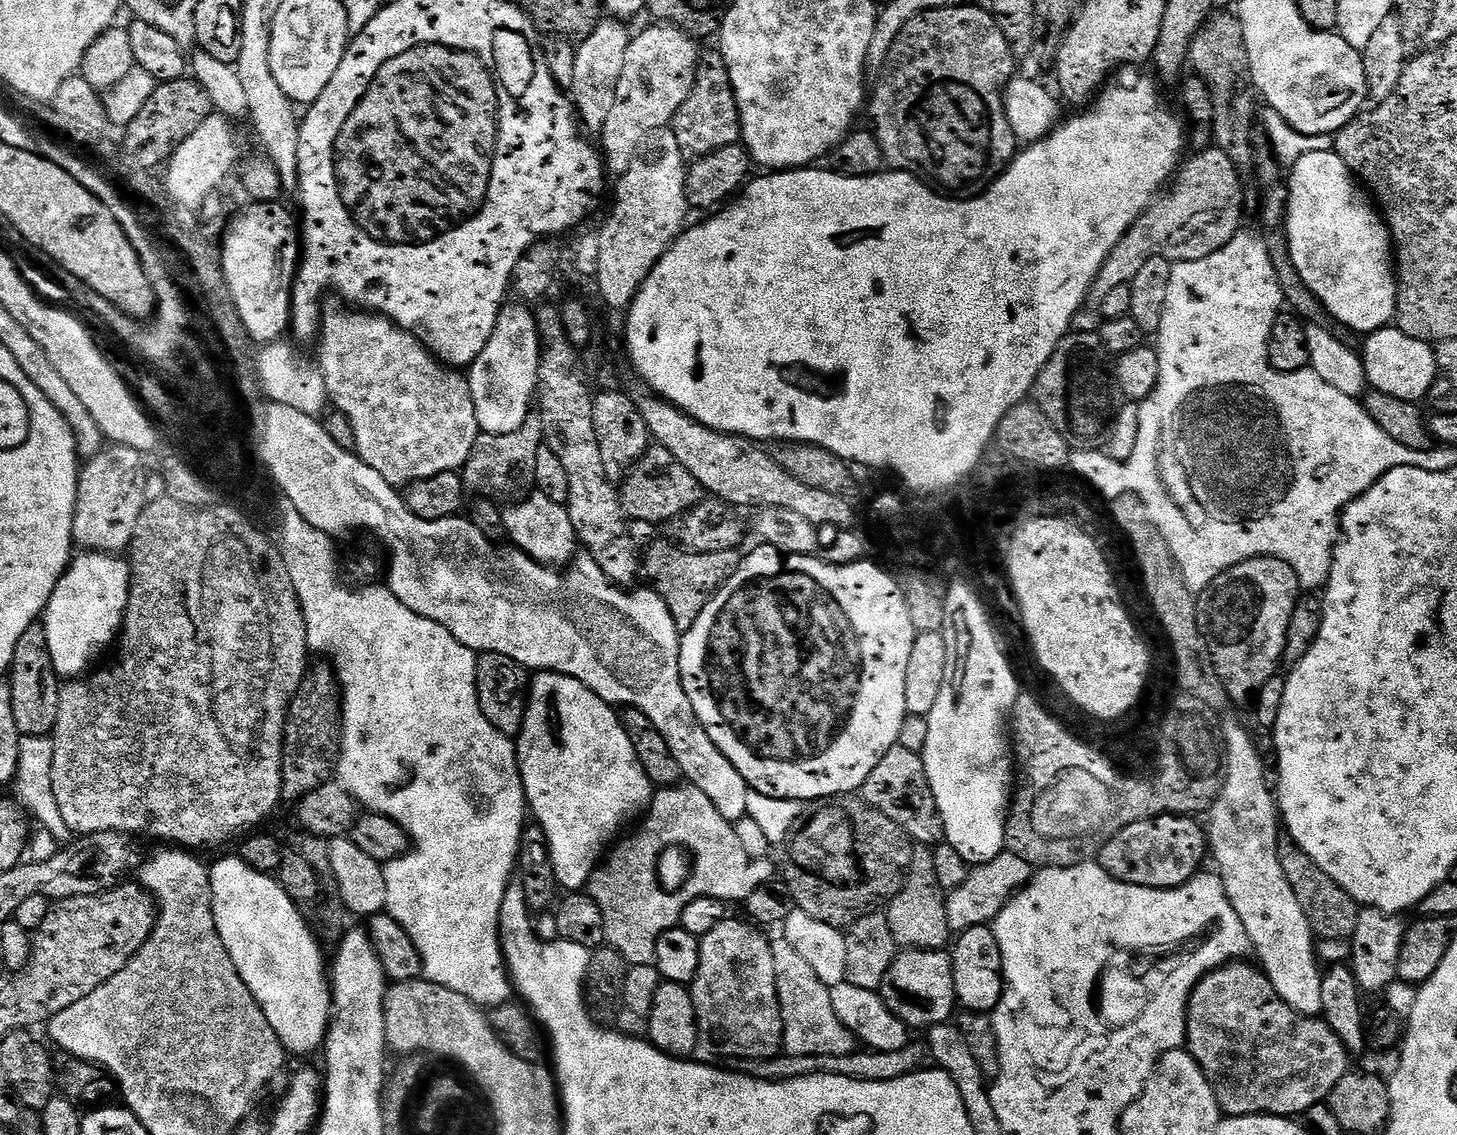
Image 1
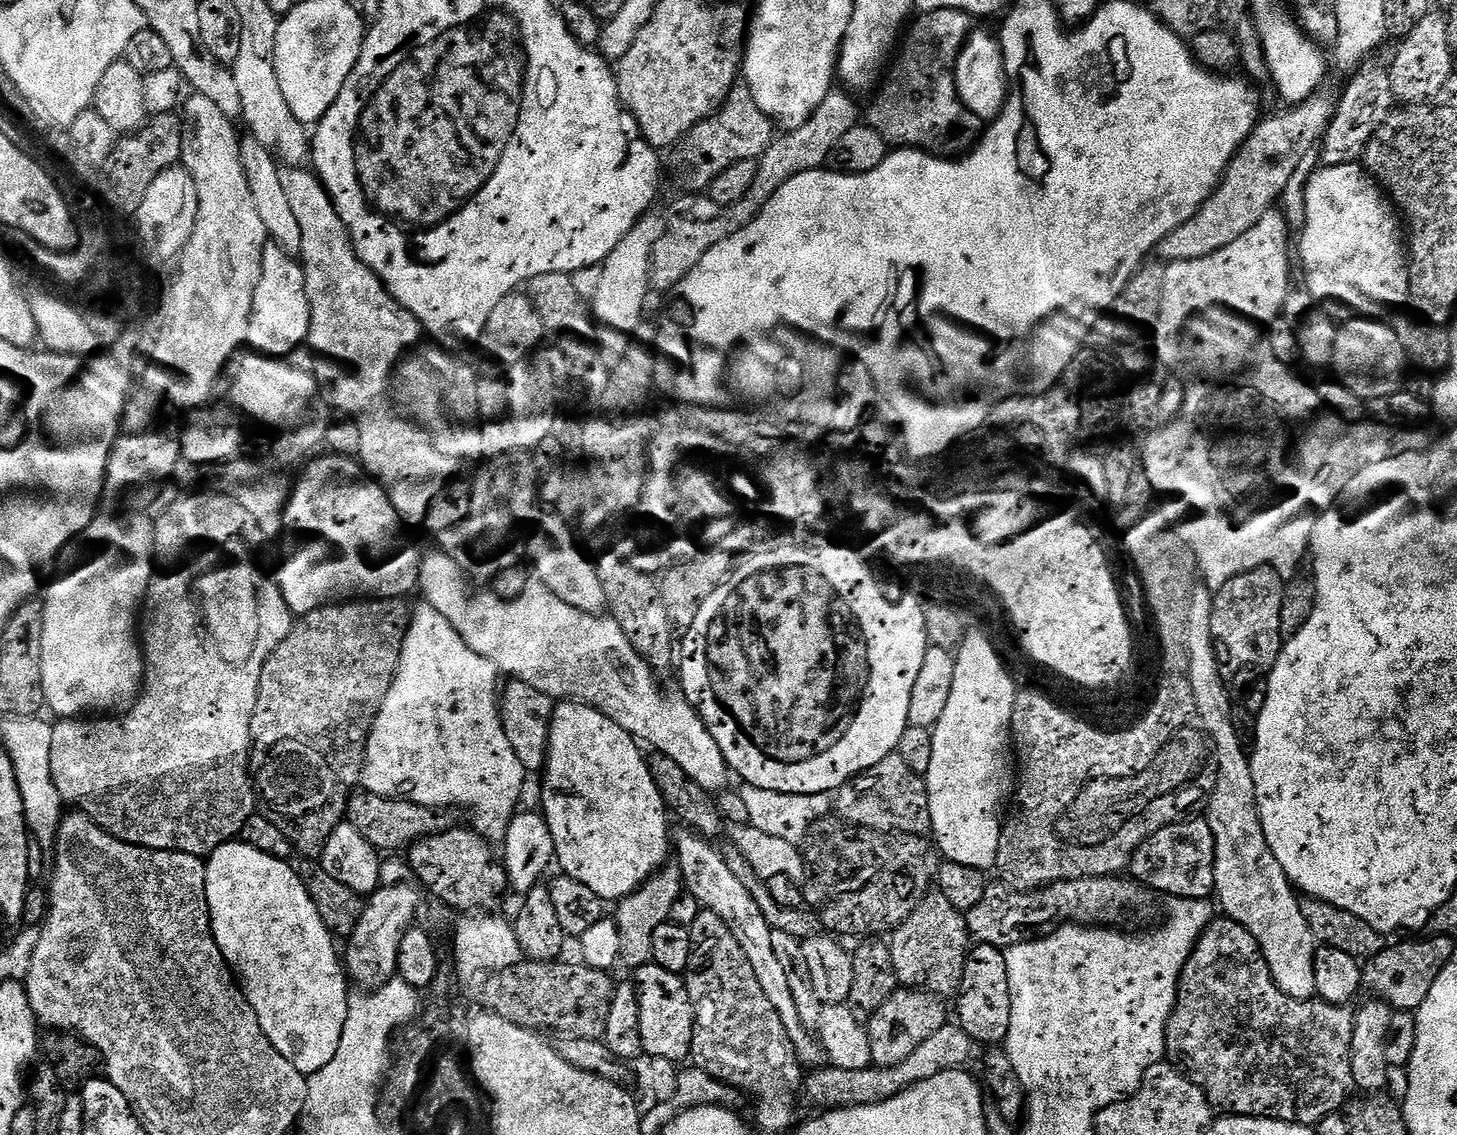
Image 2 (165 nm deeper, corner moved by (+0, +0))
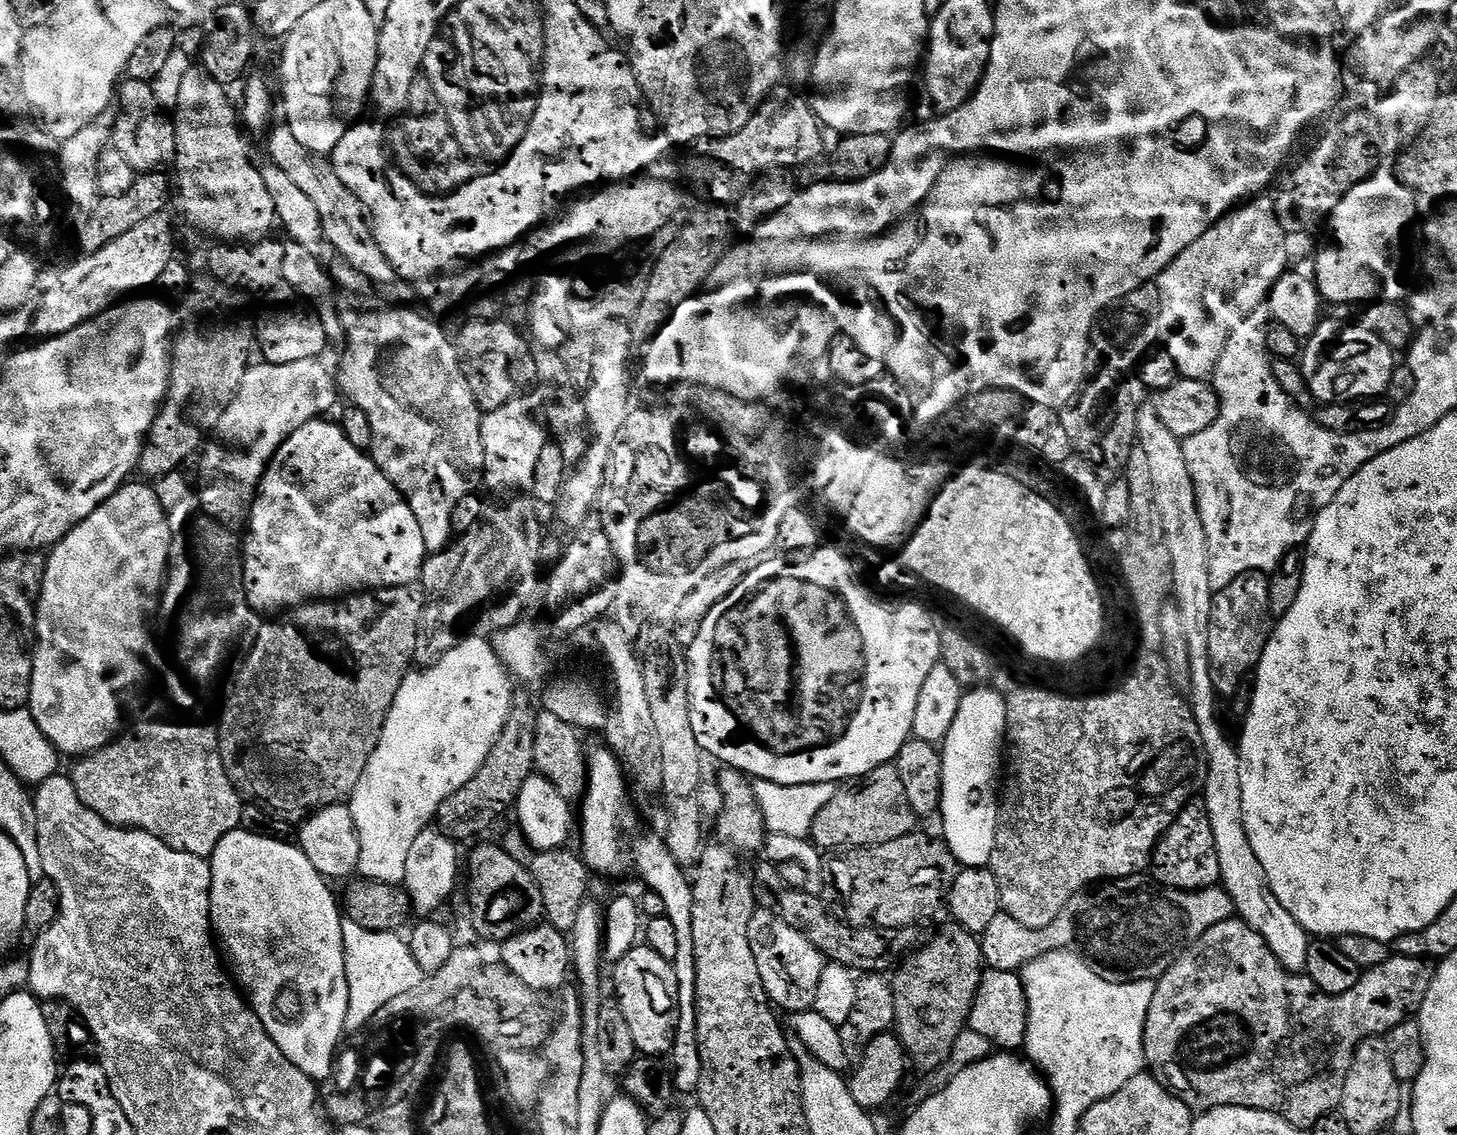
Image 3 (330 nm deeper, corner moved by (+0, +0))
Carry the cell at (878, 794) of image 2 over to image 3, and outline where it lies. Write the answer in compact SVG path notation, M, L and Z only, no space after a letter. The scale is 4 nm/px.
M895 763L883 764L874 771L837 787L834 798L830 798L827 806L822 806L818 818L814 818L810 839L821 850L869 848L908 836L917 831L916 823L916 811L910 806L910 798L906 798L906 790L902 787L902 778L898 775Z

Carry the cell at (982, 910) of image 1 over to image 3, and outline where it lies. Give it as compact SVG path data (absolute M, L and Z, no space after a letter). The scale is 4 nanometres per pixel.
M1129 876L1126 880L1113 880L1079 892L1045 928L1027 928L1022 922L1014 922L1004 911L996 915L994 922L986 926L979 937L984 963L993 972L1019 973L1027 964L1051 952L1077 952L1083 960L1106 982L1157 981L1195 940L1202 938L1210 926L1233 919L1234 909L1230 894L1223 887L1203 888L1197 892L1184 892L1181 888L1166 888L1148 878Z

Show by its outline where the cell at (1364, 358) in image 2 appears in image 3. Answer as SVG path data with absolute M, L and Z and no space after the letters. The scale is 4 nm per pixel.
M1321 322L1314 335L1307 337L1302 348L1304 380L1312 392L1313 399L1325 405L1383 397L1390 386L1390 374L1394 374L1398 363L1397 357L1392 357L1395 356L1394 350L1386 346L1386 342L1378 338L1378 334L1370 334L1370 330L1362 330L1359 326L1332 327L1336 328L1327 328L1327 323Z

